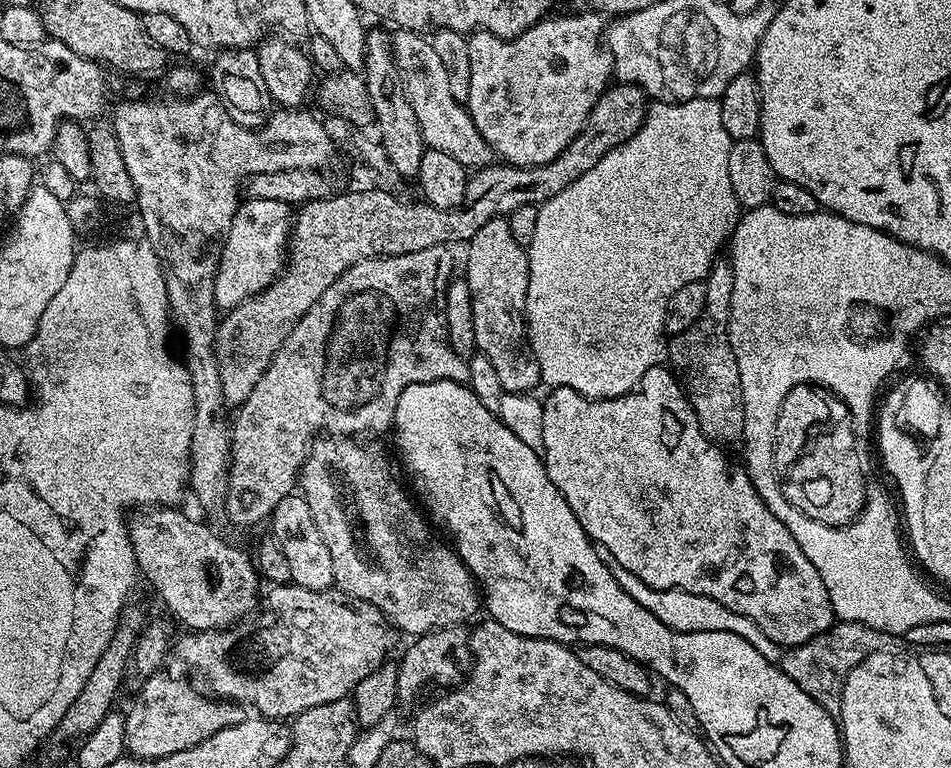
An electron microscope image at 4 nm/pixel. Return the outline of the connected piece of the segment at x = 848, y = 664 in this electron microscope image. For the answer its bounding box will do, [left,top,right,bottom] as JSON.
[778,620,896,718]

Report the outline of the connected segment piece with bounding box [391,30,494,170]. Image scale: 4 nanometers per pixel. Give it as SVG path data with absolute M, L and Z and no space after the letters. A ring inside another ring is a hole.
M396 30L391 33L392 53L394 62L398 66L398 74L402 78L402 86L406 98L410 98L410 107L418 118L418 126L422 126L422 138L425 145L434 150L443 150L444 153L458 158L465 168L469 170L479 170L494 160L492 147L478 134L478 126L474 126L472 115L468 112L467 107L461 101L454 98L450 90L450 81L446 74L446 69L442 67L442 62L438 59L438 54L434 51L431 39L427 35L418 32L405 32Z

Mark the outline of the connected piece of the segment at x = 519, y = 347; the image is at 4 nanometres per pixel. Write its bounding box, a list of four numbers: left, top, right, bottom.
[467,216,541,393]

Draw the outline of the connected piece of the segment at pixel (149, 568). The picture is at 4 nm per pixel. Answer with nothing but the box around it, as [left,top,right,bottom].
[127,506,262,632]

